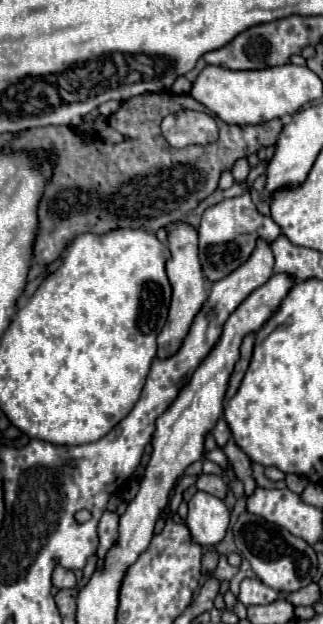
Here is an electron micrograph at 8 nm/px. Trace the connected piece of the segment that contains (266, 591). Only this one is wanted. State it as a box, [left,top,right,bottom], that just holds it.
[237,578,279,606]

